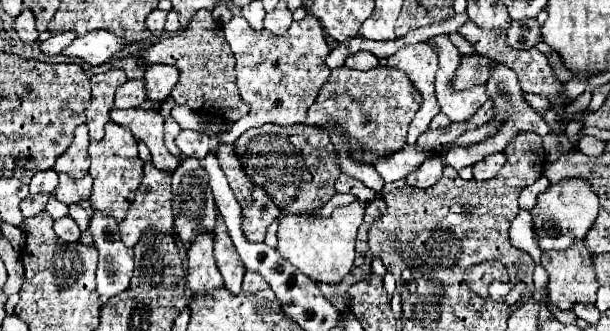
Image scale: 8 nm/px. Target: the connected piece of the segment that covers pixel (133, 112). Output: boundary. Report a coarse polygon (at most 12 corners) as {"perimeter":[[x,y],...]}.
{"perimeter":[[114,108],[116,124],[148,146],[154,166],[176,170],[164,146],[164,118],[144,108]]}

